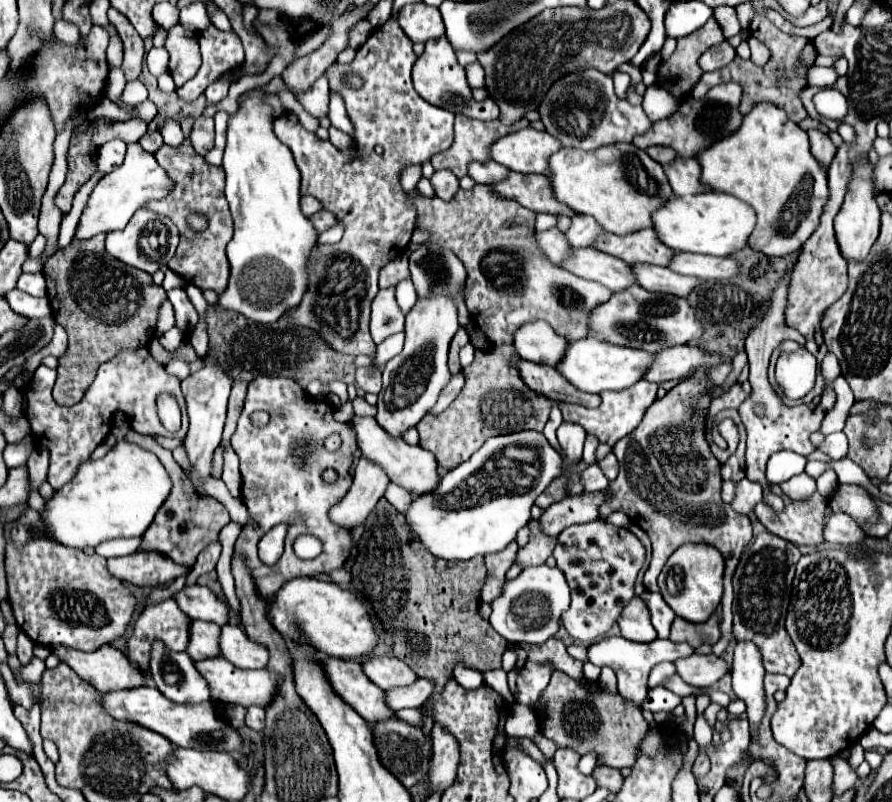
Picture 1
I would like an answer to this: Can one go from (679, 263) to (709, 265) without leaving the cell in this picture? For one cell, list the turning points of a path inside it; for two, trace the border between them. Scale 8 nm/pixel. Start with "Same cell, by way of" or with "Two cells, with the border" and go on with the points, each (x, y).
Same cell, by way of (694, 266)

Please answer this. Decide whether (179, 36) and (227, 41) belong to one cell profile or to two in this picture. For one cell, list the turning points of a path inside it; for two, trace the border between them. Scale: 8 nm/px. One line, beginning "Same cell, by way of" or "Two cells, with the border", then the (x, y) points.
Two cells, with the border (177, 89), (180, 89), (186, 82), (194, 78), (201, 66), (201, 52), (195, 37), (196, 32)

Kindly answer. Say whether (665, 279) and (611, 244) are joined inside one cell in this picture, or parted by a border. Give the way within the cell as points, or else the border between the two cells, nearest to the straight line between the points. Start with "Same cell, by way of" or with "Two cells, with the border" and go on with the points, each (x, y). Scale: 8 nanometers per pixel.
Two cells, with the border (631, 265), (633, 265), (633, 263), (642, 263), (669, 267)

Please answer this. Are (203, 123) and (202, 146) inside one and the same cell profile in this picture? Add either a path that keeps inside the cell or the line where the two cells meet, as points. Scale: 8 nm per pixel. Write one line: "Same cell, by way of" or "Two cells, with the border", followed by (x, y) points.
Same cell, by way of (210, 134)

